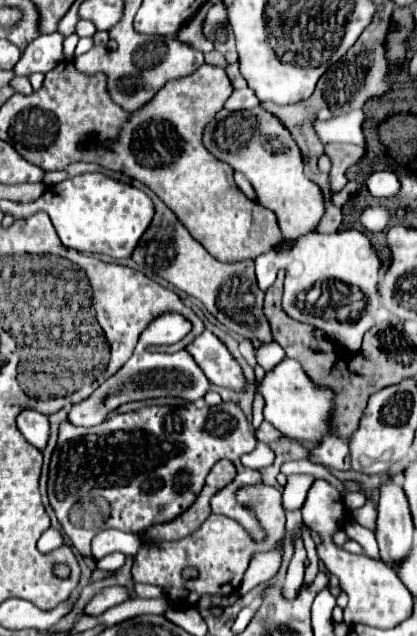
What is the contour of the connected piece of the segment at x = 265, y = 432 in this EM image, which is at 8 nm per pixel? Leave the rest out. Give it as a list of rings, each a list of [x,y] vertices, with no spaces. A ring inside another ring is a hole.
[[[263,421],[261,427],[259,427],[259,431],[257,431],[257,439],[263,441],[263,443],[271,443],[271,441],[289,439],[289,437],[283,437],[283,433],[277,433],[277,429],[273,429],[273,425],[269,425],[267,421]]]

